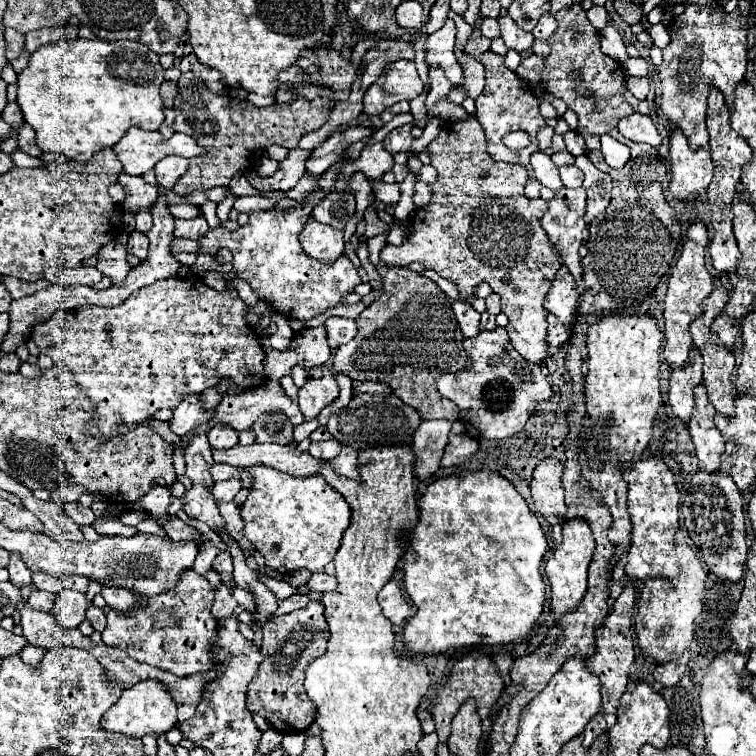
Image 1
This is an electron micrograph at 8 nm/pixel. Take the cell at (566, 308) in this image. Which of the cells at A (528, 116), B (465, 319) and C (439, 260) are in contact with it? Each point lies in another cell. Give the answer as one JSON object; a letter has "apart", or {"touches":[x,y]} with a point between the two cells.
{"A":"apart","B":"apart","C":{"touches":[544,298]}}

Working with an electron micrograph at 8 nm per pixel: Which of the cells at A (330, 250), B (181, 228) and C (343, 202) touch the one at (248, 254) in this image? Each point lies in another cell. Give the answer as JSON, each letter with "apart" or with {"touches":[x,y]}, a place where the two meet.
{"A":{"touches":[308,254]},"B":{"touches":[203,235]},"C":{"touches":[318,202]}}

